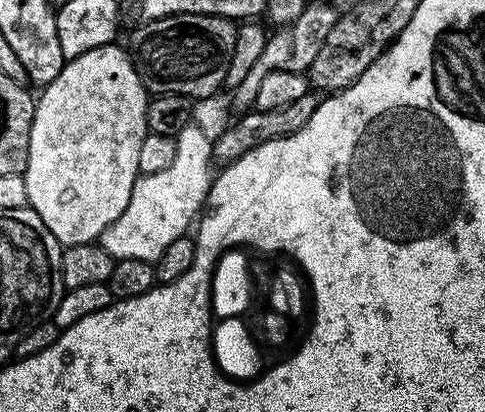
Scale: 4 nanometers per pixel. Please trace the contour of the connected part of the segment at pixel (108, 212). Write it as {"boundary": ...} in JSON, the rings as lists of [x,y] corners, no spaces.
{"boundary":[[[120,44],[94,48],[65,61],[62,72],[35,99],[36,111],[30,128],[30,152],[22,175],[28,206],[38,212],[42,224],[60,241],[61,247],[99,239],[104,229],[130,204],[130,192],[141,177],[138,155],[148,129],[150,91],[144,87],[133,55]]]}

